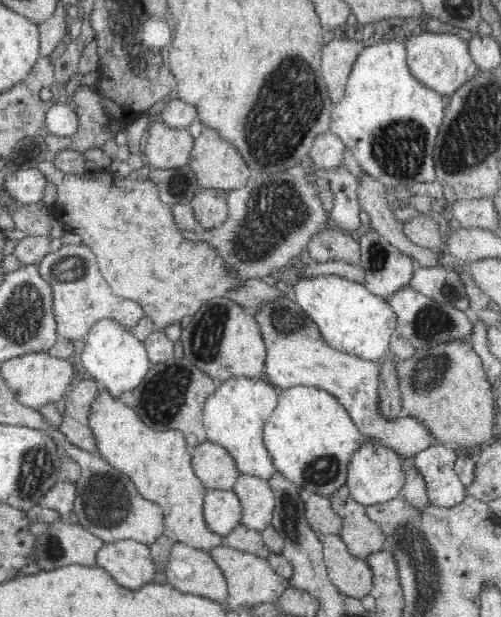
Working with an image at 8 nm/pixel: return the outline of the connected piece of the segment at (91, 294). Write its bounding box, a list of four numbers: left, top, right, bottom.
[37,243,144,341]

